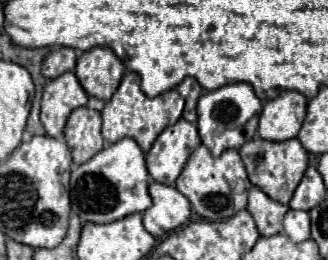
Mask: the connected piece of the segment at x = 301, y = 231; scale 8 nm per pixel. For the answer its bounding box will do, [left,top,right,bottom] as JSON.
[283,210,311,242]

